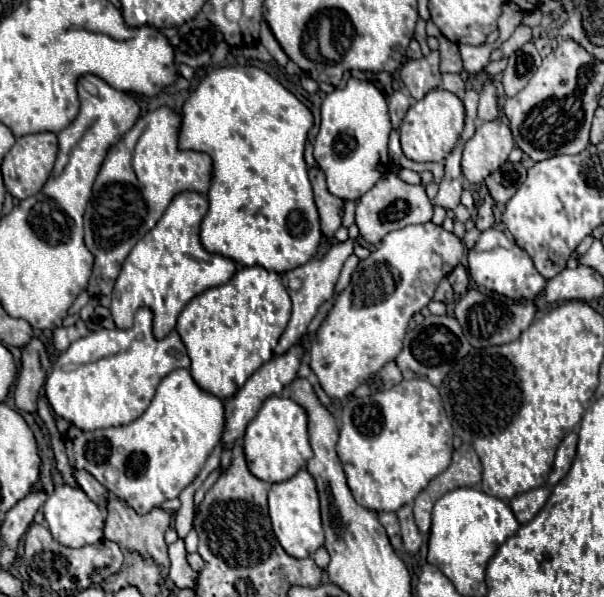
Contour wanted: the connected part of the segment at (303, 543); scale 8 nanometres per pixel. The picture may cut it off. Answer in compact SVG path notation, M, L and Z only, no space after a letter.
M301 468L293 478L271 484L269 490L269 518L273 532L283 546L283 550L293 558L309 558L317 548L323 546L323 526L319 514L319 494L313 476Z

